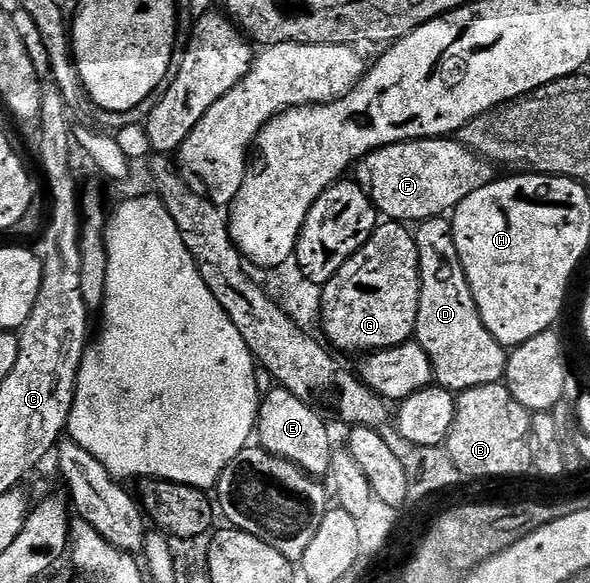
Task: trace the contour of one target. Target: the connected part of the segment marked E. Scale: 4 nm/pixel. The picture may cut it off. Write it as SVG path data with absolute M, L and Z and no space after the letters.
M274 386L274 391L264 392L257 408L255 439L280 459L286 459L302 471L314 477L330 474L335 444L329 440L329 427L317 411L309 408L282 386Z

